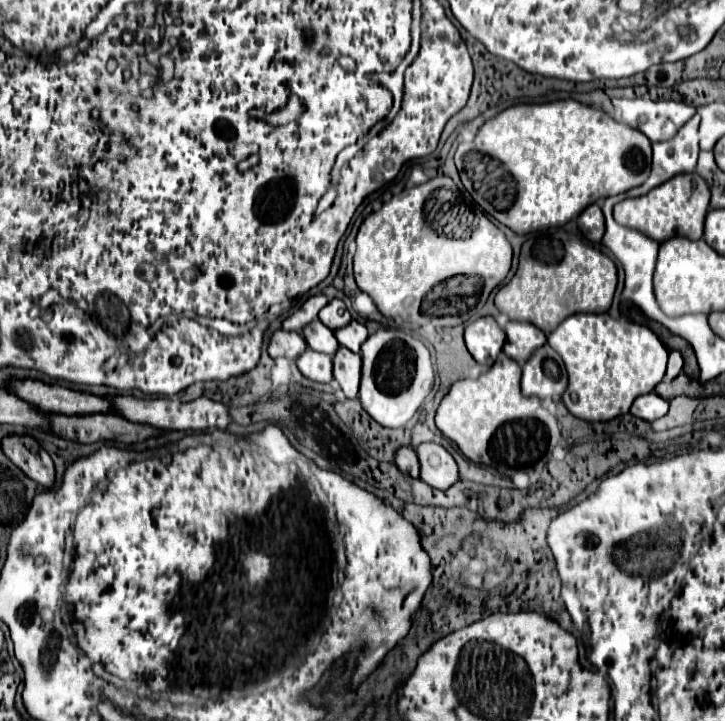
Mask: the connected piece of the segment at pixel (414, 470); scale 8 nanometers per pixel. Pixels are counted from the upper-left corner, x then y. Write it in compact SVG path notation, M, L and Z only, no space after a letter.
M401 446L397 450L395 464L403 474L409 474L411 478L419 478L419 462L417 462L417 454L411 446Z

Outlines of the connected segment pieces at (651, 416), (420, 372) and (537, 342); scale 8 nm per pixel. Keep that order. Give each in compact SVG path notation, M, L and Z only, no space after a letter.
M655 392L639 396L631 406L631 414L645 422L655 422L657 418L663 418L667 412L669 412L669 402L657 396Z
M381 328L371 334L361 346L361 384L359 402L371 418L381 426L401 428L419 410L433 386L433 366L429 350L417 338L401 332Z
M509 322L505 332L507 332L507 342L505 342L503 352L517 362L527 360L533 354L533 350L541 348L547 342L545 334L537 326L527 324L527 322L525 324Z

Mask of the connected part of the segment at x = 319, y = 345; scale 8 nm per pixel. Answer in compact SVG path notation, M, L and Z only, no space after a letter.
M319 320L309 322L301 330L301 334L303 334L303 338L305 338L305 342L311 350L317 350L317 352L323 352L323 354L333 354L333 350L337 350L337 346L339 346L333 330L323 326Z

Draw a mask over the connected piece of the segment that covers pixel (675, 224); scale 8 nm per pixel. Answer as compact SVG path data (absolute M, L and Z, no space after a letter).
M679 174L669 182L653 188L649 194L639 198L627 198L613 208L613 218L625 228L639 230L641 234L663 242L673 236L685 236L699 240L703 236L703 218L709 212L709 188L699 174Z

